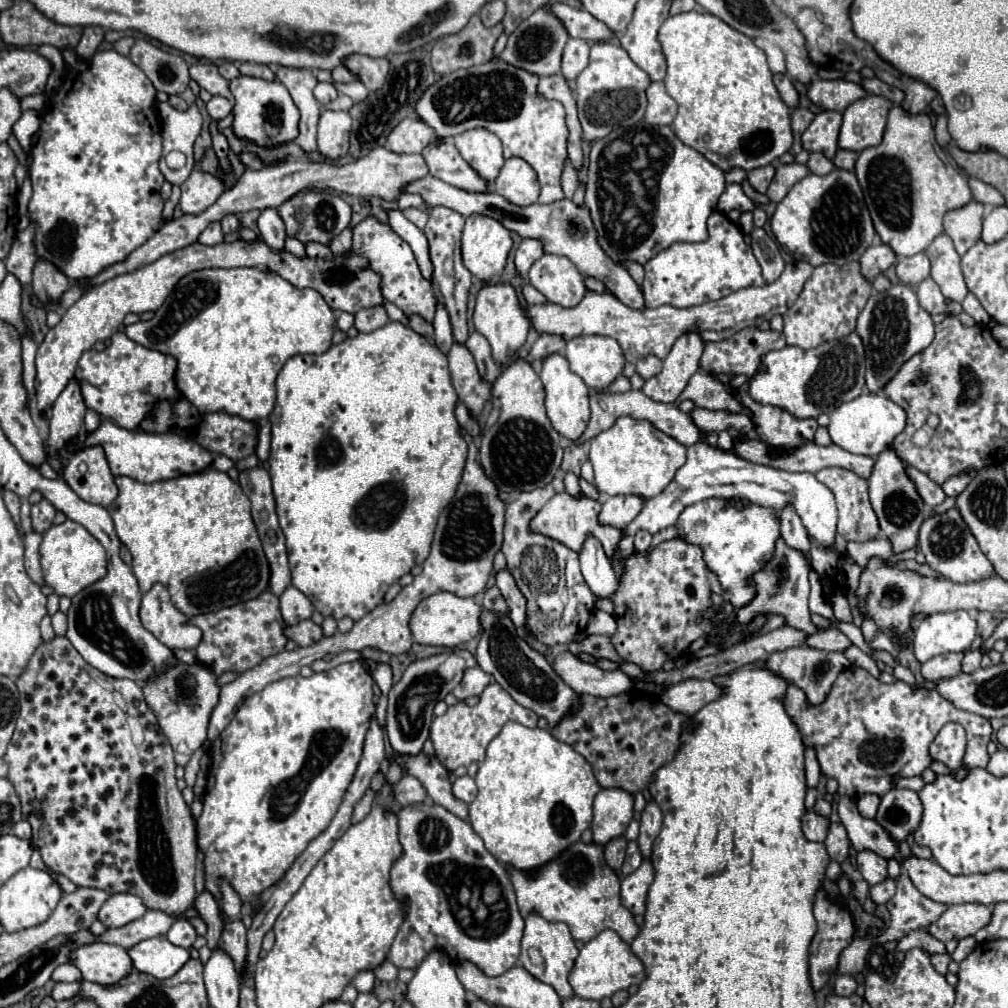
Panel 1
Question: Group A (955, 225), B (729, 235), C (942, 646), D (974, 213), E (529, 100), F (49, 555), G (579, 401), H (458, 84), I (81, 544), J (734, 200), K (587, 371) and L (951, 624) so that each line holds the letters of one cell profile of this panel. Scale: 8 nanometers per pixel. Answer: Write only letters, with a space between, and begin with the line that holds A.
A D
B
C L
E H
F I
G
J
K

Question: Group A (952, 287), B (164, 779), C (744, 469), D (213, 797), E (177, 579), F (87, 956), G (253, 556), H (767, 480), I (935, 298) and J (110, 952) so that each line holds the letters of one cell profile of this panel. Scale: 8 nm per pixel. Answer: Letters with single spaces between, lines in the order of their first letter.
A
B
C H
D
E G
F J
I

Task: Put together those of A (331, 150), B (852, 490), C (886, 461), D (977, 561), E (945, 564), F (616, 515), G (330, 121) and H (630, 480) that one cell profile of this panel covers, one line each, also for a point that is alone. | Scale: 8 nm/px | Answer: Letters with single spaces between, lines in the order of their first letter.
A G
B
C
D E
F
H

